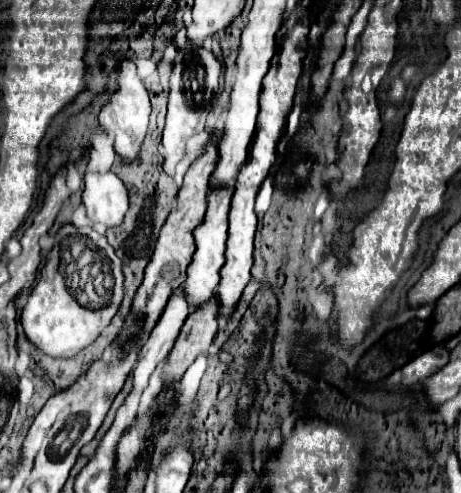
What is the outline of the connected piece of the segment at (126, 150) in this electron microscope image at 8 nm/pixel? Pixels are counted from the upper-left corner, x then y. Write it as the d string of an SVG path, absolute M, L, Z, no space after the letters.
M119 60L117 66L117 90L109 96L109 102L101 108L99 114L99 124L115 134L115 150L117 154L125 160L131 162L133 158L139 156L141 150L141 142L147 134L147 126L149 126L149 114L151 114L151 102L149 102L149 94L141 82L141 78L137 76L137 68L131 60Z

